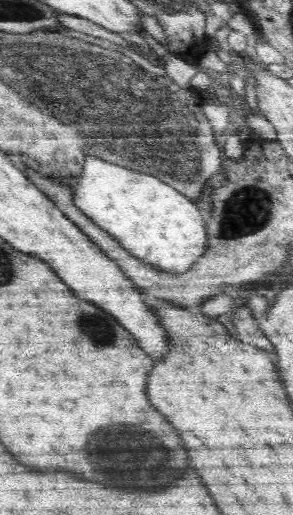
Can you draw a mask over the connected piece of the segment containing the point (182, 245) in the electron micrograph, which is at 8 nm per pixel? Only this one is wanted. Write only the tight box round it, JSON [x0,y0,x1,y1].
[73,157,206,274]

